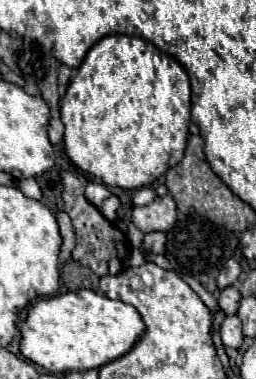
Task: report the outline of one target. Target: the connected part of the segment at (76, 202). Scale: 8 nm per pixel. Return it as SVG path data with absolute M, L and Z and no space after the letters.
M62 172L60 178L62 178L62 186L64 186L64 192L62 192L64 210L66 210L68 216L72 218L74 230L76 230L76 248L74 248L74 252L72 252L72 258L74 258L76 262L80 262L82 266L88 266L94 274L98 274L98 276L108 276L108 262L110 262L112 258L124 260L124 258L130 254L132 244L130 244L130 240L126 238L124 232L120 232L114 224L110 224L110 222L100 214L100 210L84 198L84 184L82 184L72 172Z

